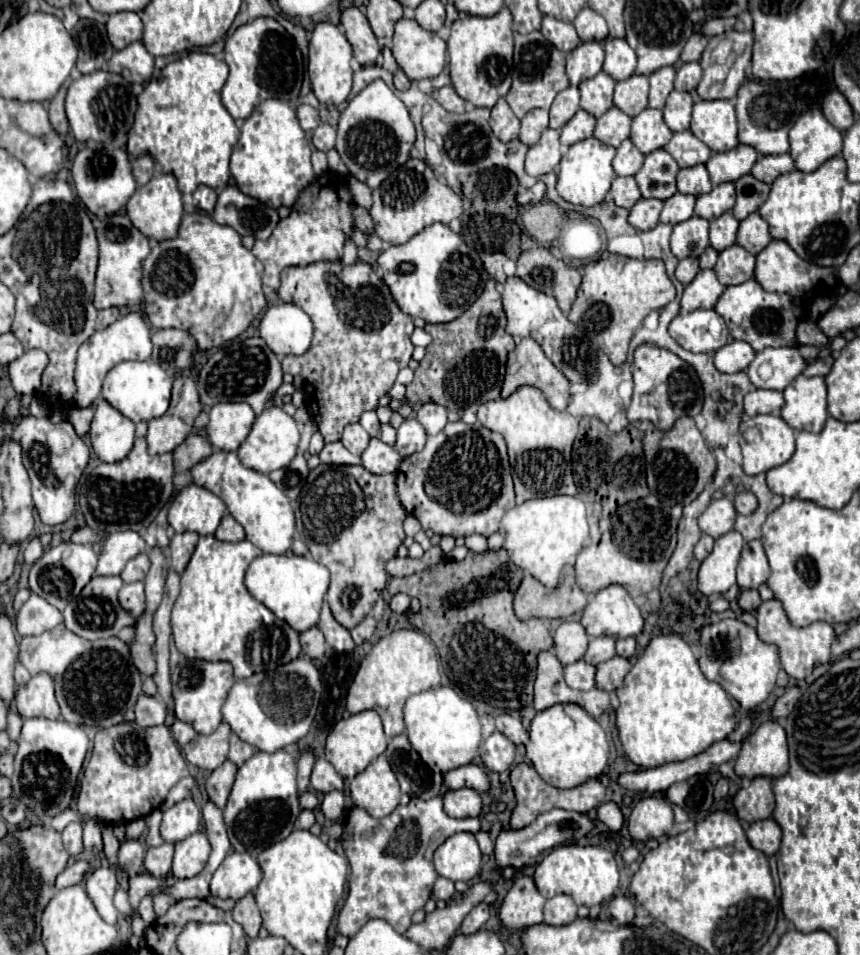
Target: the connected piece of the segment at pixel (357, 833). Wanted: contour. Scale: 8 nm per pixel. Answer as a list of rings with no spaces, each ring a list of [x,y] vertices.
[[[412,798],[408,806],[398,806],[390,816],[372,818],[358,806],[346,810],[342,846],[350,862],[348,896],[338,914],[336,930],[342,936],[354,936],[368,920],[382,918],[396,932],[404,934],[412,924],[412,914],[424,908],[438,878],[432,856],[434,850],[456,832],[480,830],[478,818],[450,818],[442,810],[440,798]]]

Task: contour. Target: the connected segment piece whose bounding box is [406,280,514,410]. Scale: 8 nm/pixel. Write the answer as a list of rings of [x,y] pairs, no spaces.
[[[488,280],[480,298],[456,320],[448,324],[426,324],[424,330],[432,336],[426,356],[414,372],[414,380],[406,386],[410,404],[436,402],[448,410],[462,410],[468,404],[484,404],[500,398],[500,388],[506,370],[506,356],[514,348],[514,340],[506,334],[506,316],[496,282]]]

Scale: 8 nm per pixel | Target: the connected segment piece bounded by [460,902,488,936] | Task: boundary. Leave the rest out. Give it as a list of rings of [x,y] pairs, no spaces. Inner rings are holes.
[[[480,902],[466,918],[464,918],[464,922],[462,922],[462,926],[460,926],[460,934],[476,934],[480,928],[482,928],[482,924],[488,920],[488,906],[484,904],[484,902]]]

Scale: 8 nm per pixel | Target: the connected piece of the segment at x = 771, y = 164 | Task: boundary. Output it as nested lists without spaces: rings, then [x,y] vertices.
[[[772,154],[772,156],[760,156],[756,162],[756,168],[752,168],[752,176],[756,180],[762,180],[766,184],[772,184],[780,174],[792,172],[794,170],[794,160],[790,154]]]

